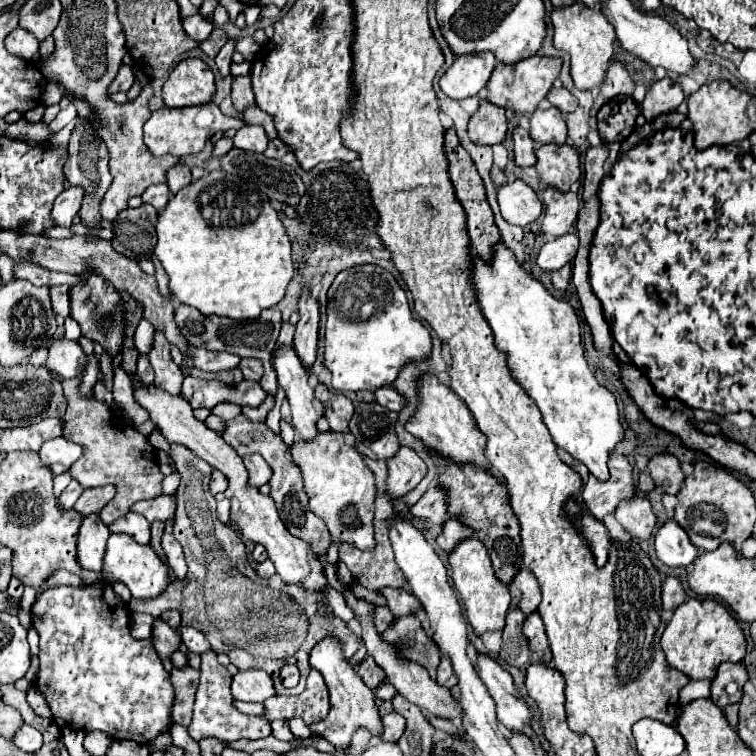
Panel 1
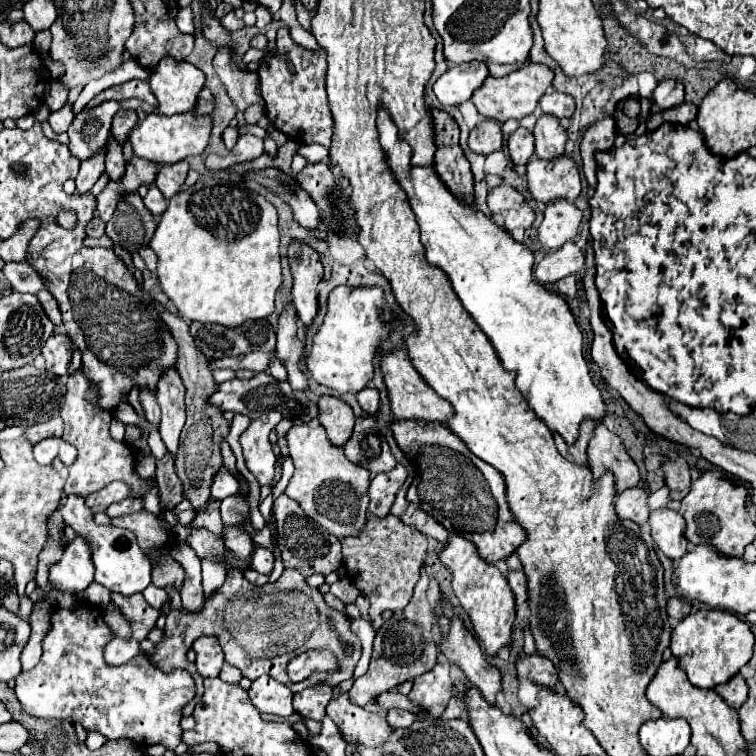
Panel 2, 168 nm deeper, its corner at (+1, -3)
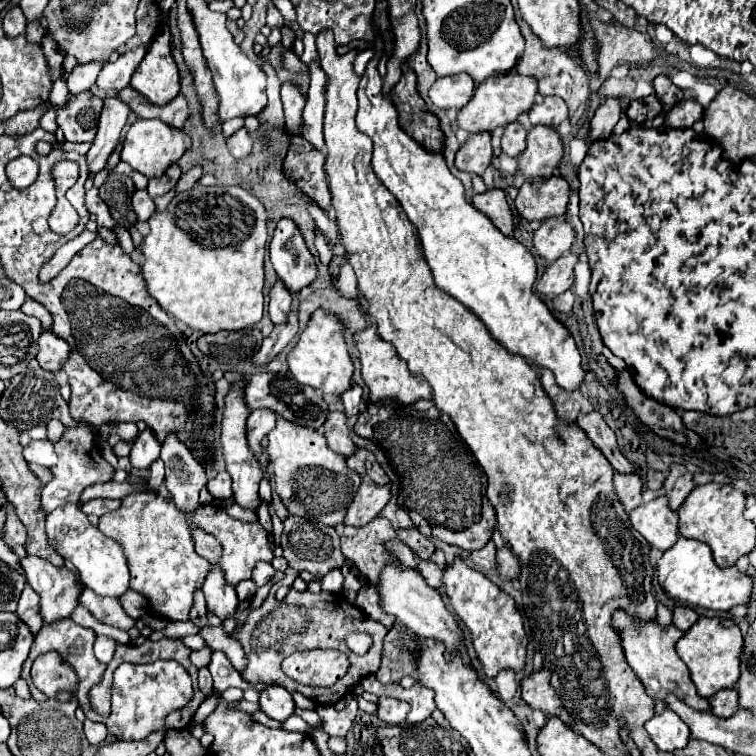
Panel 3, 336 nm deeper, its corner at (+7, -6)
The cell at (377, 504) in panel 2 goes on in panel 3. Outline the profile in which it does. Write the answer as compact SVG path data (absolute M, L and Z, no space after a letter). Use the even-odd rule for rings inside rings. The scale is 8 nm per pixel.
M363 479L353 503L347 509L345 525L361 527L367 525L371 519L379 515L379 511L389 503L391 499L391 483L385 487L377 487L371 479Z

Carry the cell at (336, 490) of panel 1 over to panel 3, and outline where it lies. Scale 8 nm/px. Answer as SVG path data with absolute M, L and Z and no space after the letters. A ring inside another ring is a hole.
M277 417L277 425L267 437L267 459L273 465L275 489L287 511L329 527L341 525L345 521L345 511L361 485L361 477L345 465L345 457L327 447L321 431L299 427L281 417Z

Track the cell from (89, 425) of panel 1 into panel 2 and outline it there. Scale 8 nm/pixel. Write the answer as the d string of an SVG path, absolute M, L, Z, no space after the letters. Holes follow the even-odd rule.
M77 370L73 376L69 376L67 396L65 396L63 410L61 410L61 418L65 420L63 440L77 448L77 460L69 466L69 478L67 478L67 484L63 490L65 490L65 494L87 496L99 488L105 488L113 480L121 480L121 482L129 484L133 488L133 492L143 492L151 484L153 478L143 480L133 472L135 452L125 442L115 442L109 436L111 416L107 412L99 412L95 408L95 396L97 396L95 386L91 386L91 382L87 382L87 378L81 370Z

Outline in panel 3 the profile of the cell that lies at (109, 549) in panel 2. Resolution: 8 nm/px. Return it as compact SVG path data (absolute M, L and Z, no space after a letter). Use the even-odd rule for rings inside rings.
M61 505L47 515L47 537L61 557L71 561L81 575L85 587L103 597L121 597L129 591L131 573L123 547L93 527L79 505Z

